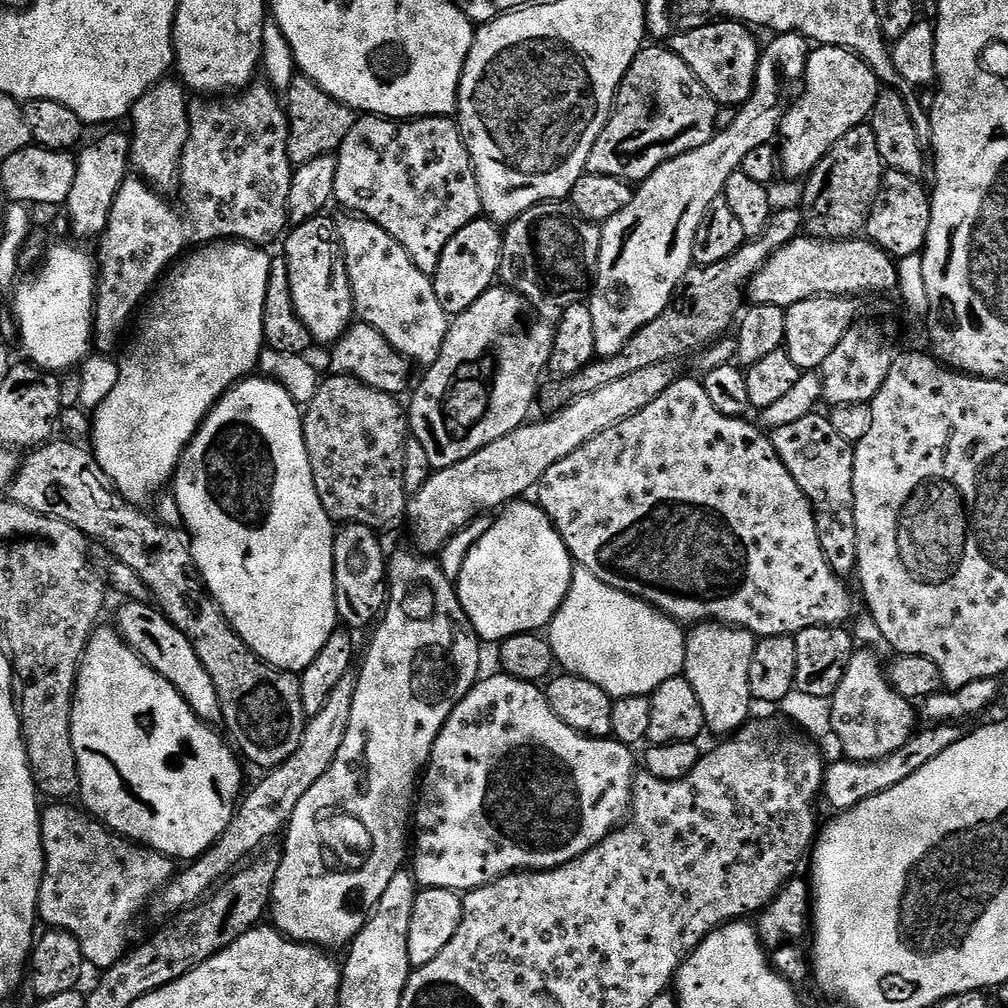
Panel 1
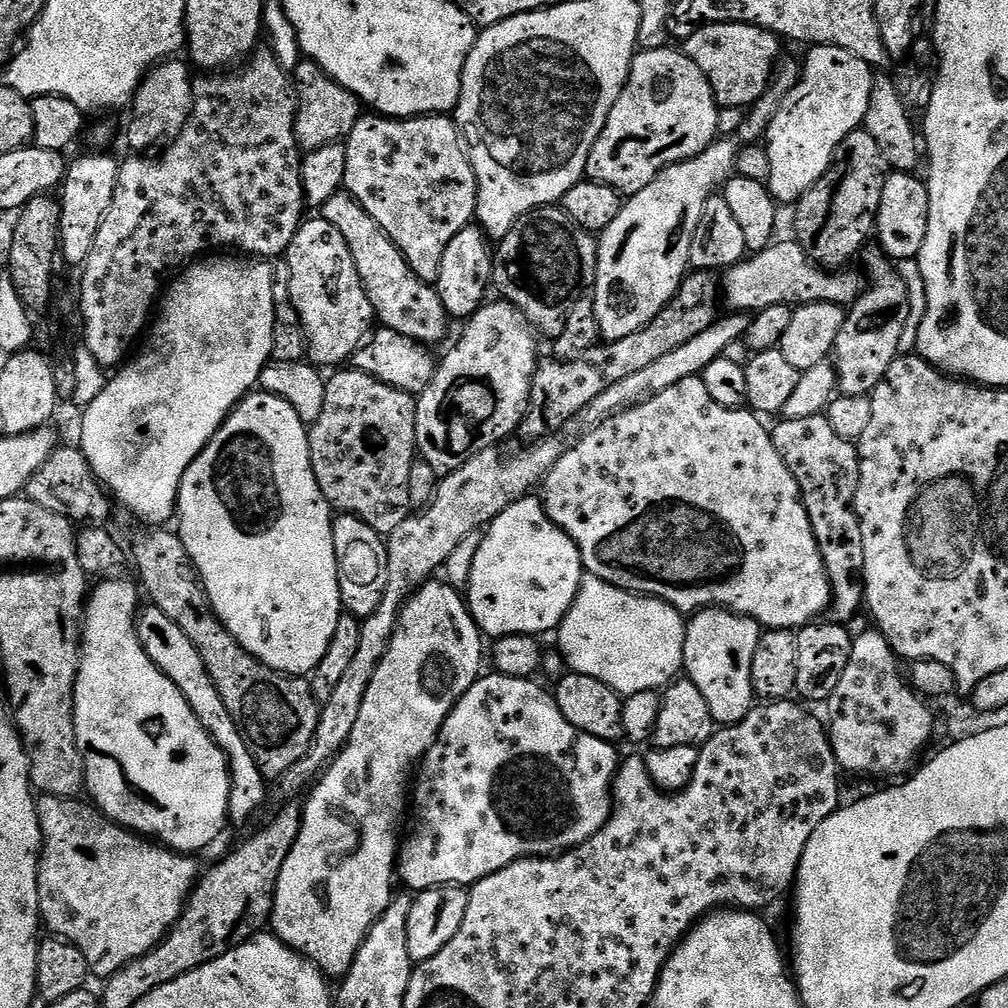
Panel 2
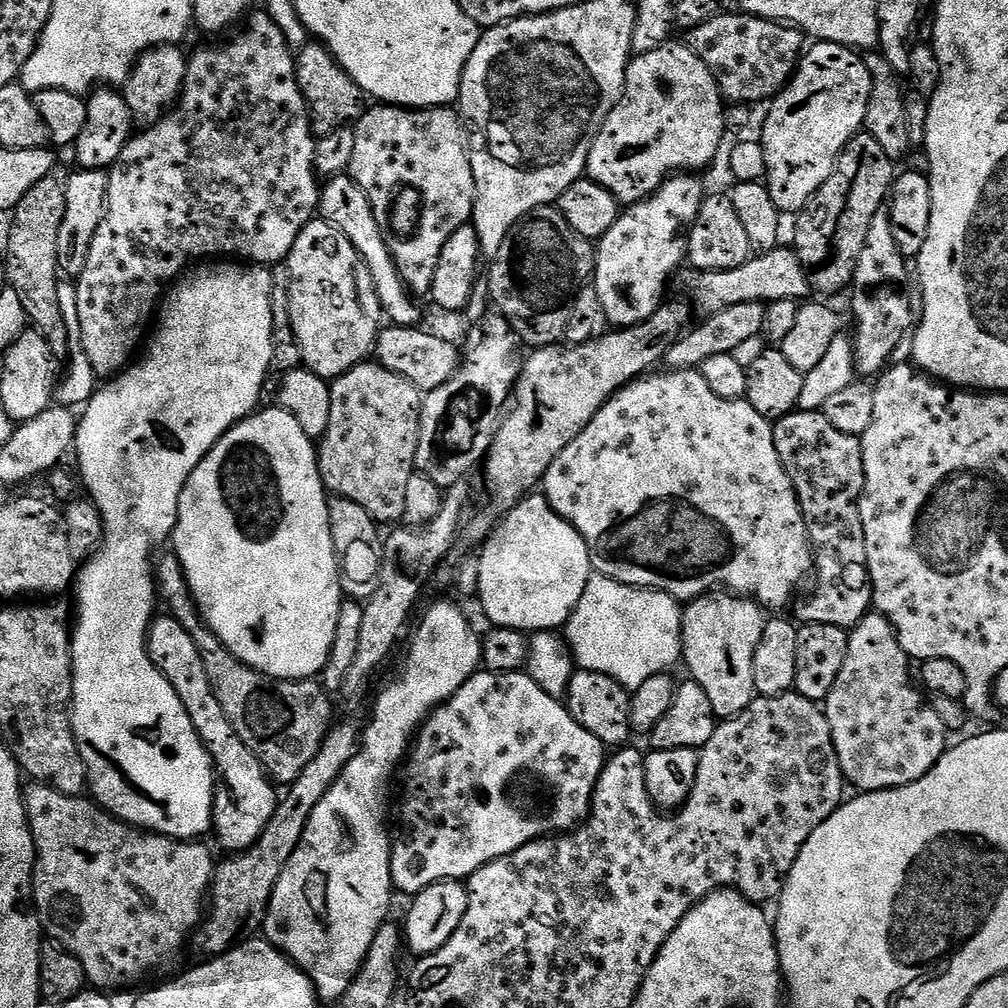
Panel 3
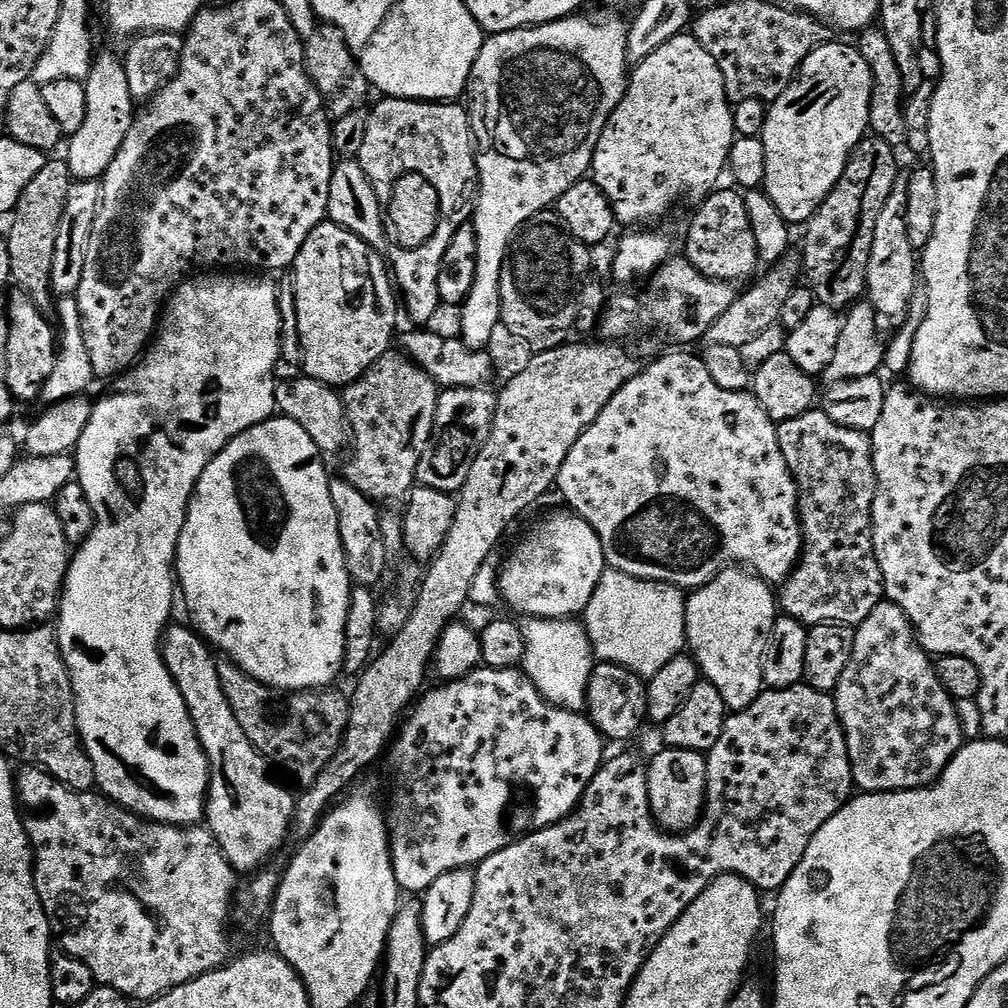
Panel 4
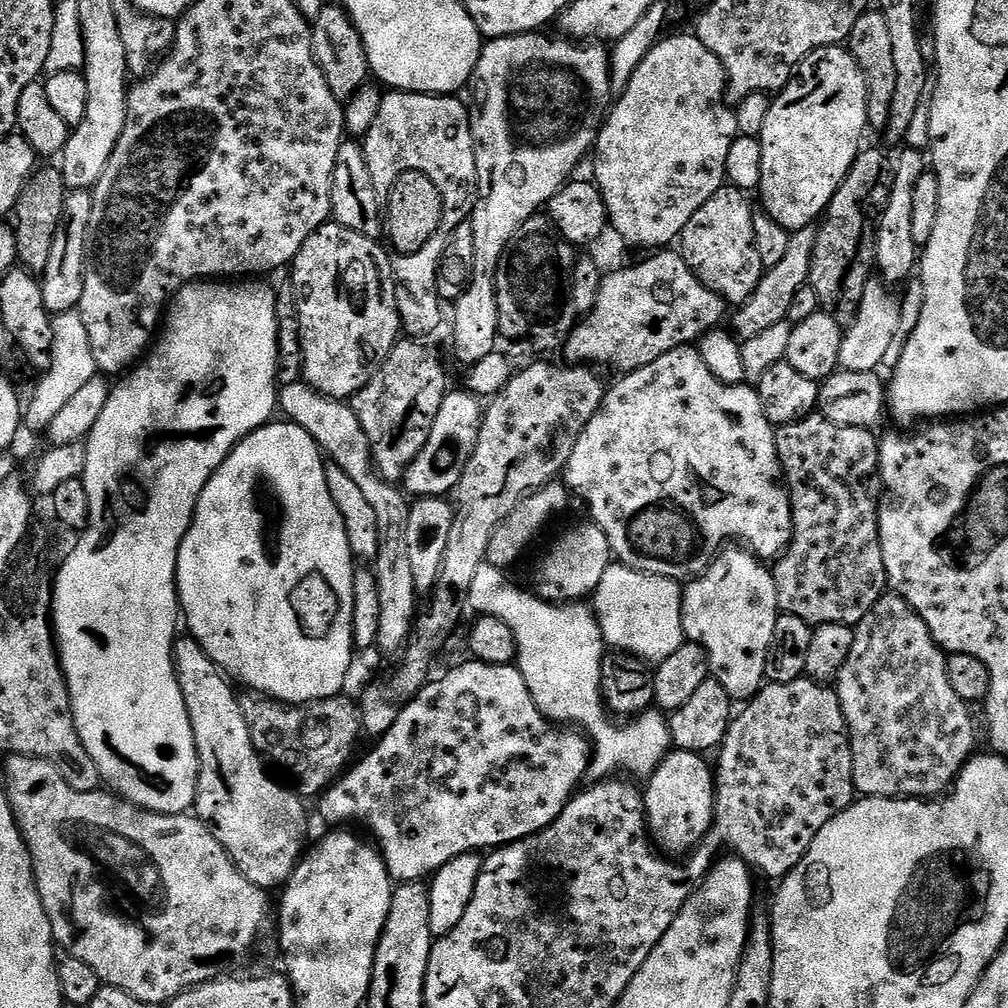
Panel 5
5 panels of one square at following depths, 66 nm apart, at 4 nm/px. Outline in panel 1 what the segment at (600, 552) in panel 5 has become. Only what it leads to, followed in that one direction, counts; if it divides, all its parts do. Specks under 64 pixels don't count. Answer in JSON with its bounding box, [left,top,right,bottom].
[454,498,574,642]

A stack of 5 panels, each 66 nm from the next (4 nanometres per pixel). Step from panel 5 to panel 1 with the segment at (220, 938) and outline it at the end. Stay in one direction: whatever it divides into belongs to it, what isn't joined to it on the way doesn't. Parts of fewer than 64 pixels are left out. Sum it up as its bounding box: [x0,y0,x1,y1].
[38,802,174,970]

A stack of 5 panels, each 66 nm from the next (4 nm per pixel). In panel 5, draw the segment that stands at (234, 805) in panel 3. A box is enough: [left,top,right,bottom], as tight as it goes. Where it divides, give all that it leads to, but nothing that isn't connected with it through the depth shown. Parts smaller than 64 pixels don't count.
[172,634,308,889]

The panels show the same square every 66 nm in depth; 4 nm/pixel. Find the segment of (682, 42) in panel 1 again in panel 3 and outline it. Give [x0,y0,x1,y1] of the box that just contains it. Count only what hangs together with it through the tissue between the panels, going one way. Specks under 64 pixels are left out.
[690,12,806,106]

